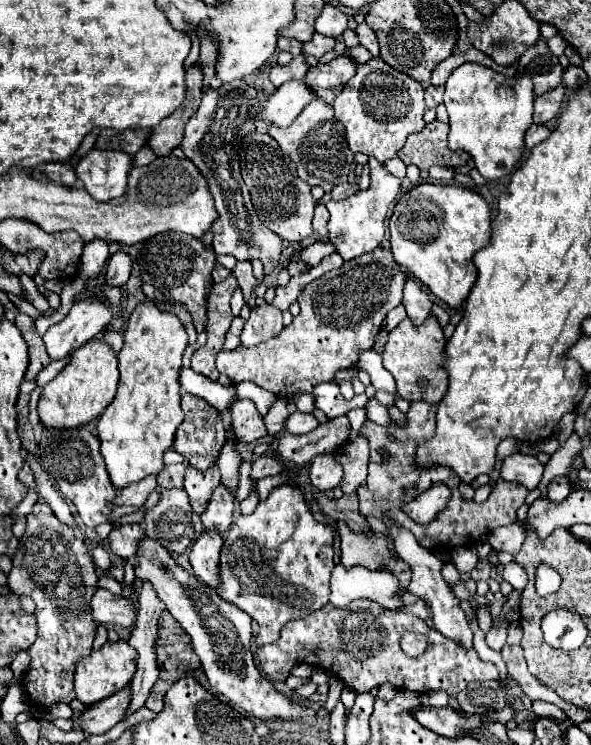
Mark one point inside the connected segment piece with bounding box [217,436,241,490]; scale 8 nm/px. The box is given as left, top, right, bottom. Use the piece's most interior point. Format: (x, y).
(229, 464)

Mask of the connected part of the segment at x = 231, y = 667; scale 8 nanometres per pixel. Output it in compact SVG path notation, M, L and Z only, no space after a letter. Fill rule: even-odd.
M143 538L137 546L135 556L135 578L141 582L151 582L157 596L163 600L171 616L181 624L181 628L191 636L193 650L197 652L209 684L231 704L239 706L245 714L255 720L287 720L303 726L315 726L319 714L315 708L297 704L275 690L275 686L263 678L251 656L251 616L241 608L227 604L217 596L213 588L199 582L197 576L189 574L183 566L173 560L173 556L151 538Z

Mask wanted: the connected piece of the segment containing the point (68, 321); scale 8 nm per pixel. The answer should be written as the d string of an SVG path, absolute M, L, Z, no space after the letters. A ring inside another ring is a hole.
M93 296L77 298L69 314L59 322L53 324L43 342L47 346L47 354L51 360L65 358L71 350L77 350L85 342L89 342L97 332L109 326L111 308L105 302L99 302Z

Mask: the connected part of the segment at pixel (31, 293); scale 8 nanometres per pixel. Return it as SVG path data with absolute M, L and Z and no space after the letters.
M22 274L19 277L23 290L25 290L26 301L42 312L48 311L50 308L48 300L38 291L33 278L25 274Z

